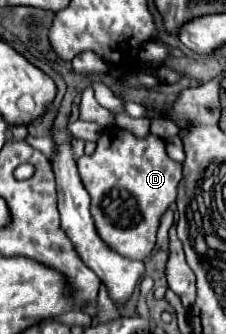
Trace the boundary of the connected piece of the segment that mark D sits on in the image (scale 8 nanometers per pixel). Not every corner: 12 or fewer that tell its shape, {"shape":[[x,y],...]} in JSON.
{"shape":[[105,130],[77,160],[99,238],[155,248],[181,168],[161,138]]}

